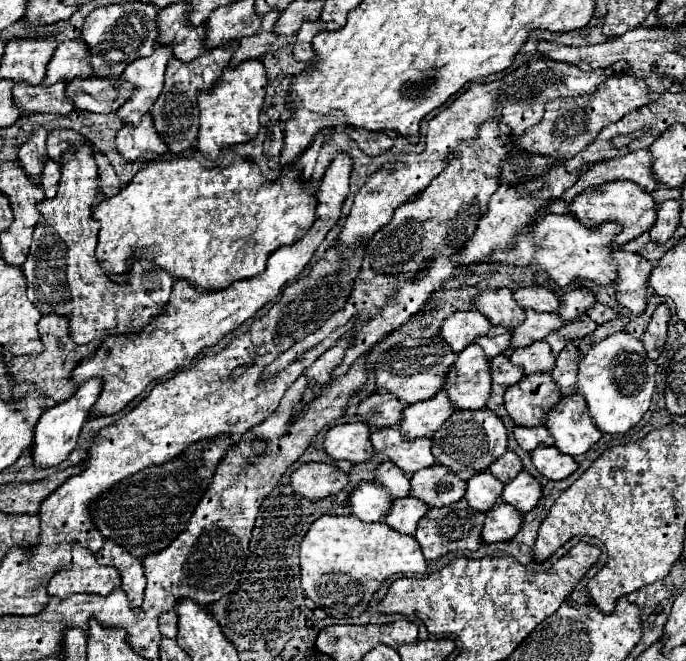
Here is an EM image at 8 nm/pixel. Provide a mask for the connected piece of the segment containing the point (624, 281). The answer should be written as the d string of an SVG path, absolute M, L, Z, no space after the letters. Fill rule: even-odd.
M614 250L612 258L618 264L618 276L614 280L616 300L626 306L634 316L638 316L646 310L648 274L652 270L652 264L644 256L624 250Z

